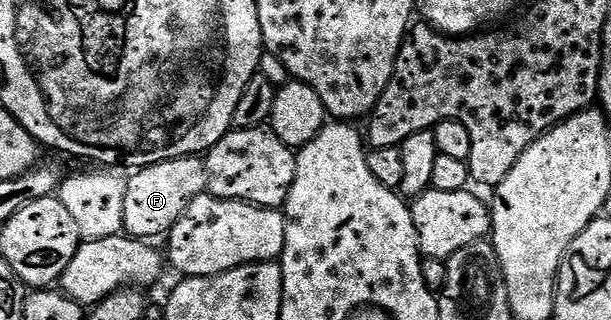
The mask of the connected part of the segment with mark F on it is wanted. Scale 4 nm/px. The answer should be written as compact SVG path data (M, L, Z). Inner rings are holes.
M199 155L178 157L132 172L126 182L123 233L136 239L162 238L185 215L189 203L207 193L207 163Z

